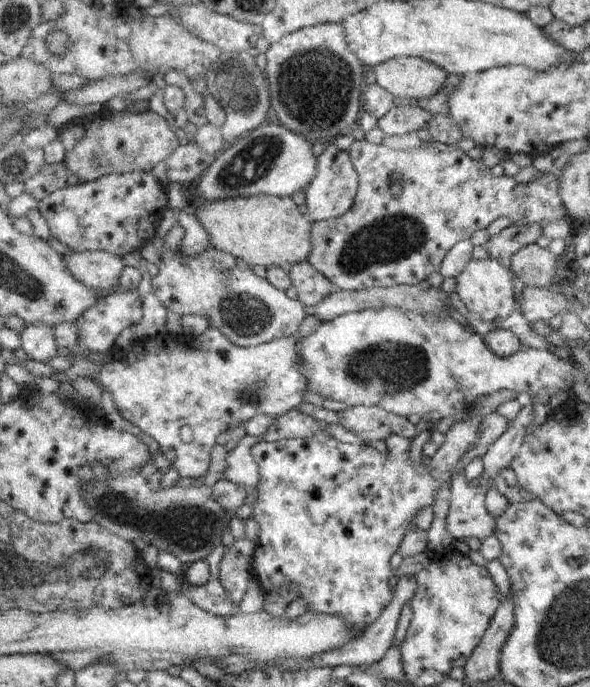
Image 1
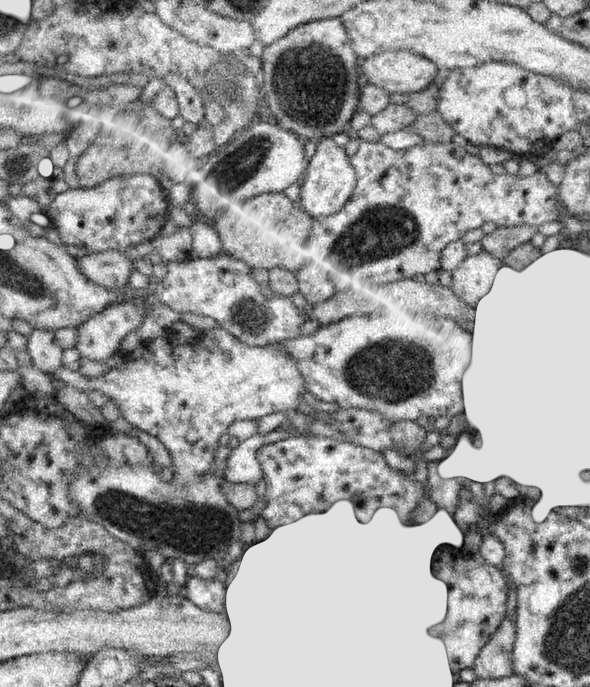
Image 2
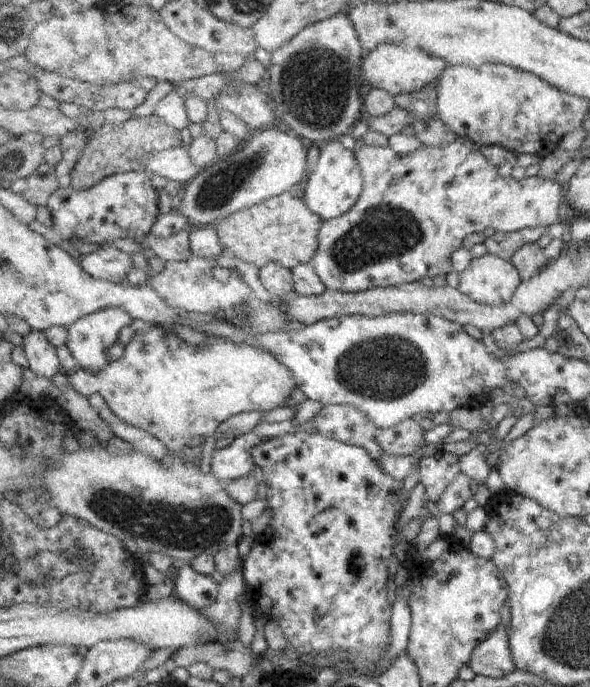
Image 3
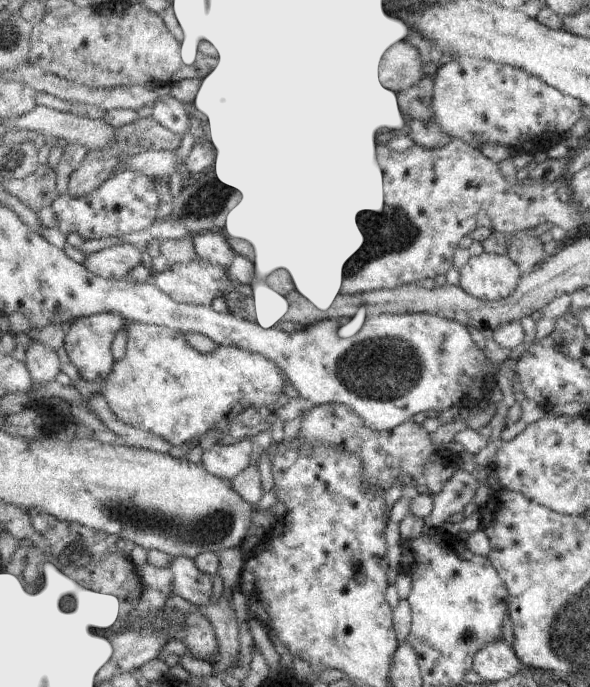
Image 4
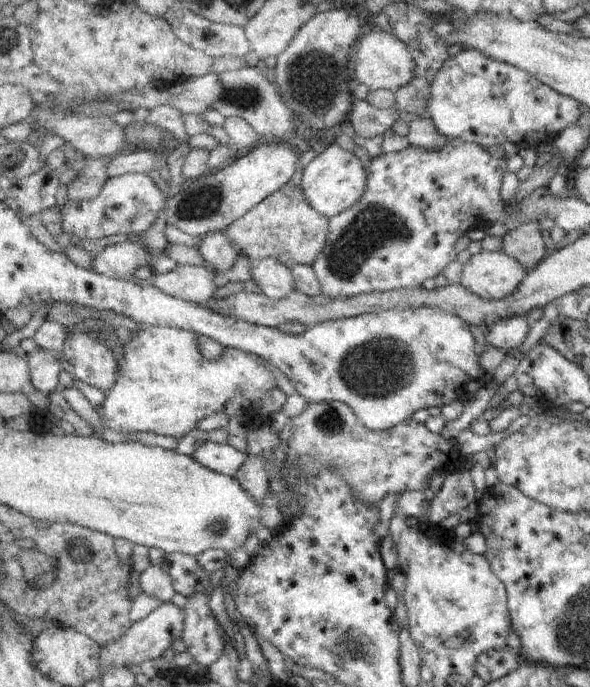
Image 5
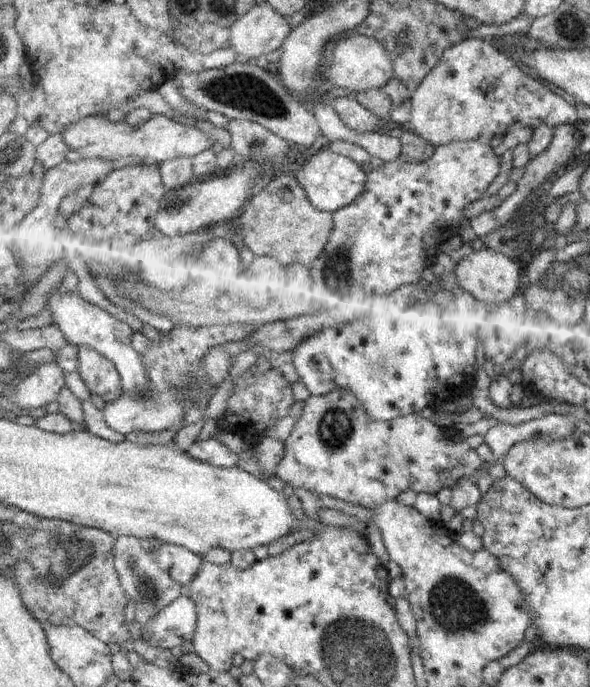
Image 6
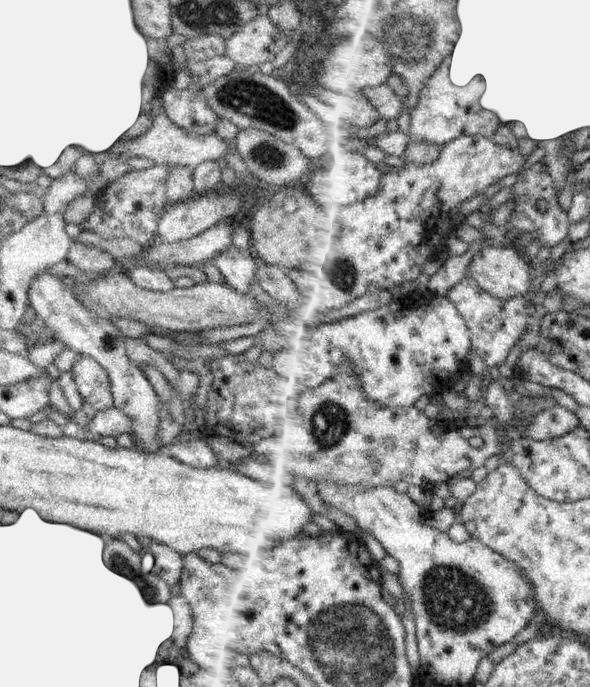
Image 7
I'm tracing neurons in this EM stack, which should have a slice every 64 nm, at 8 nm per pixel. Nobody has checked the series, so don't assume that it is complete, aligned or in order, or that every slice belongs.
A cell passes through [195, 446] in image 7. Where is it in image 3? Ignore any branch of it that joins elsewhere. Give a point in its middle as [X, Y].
[236, 461]

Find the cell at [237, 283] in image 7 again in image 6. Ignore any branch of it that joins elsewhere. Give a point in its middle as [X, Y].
[222, 254]

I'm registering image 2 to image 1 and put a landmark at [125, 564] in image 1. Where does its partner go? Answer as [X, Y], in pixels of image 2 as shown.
[130, 567]

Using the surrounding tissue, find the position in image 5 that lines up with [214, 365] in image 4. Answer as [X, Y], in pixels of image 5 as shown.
[214, 365]

